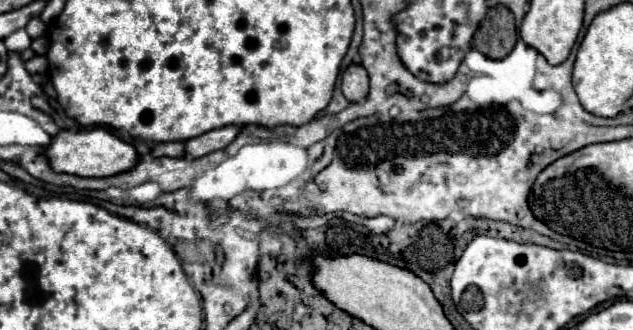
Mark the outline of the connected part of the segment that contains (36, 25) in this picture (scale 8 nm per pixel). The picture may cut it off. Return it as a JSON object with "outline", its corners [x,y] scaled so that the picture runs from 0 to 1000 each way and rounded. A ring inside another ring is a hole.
{"outline":[[[51,55],[51,61],[41,73],[41,97],[47,103],[47,115],[66,109],[70,91],[73,91],[73,73],[70,73],[63,55]]]}

